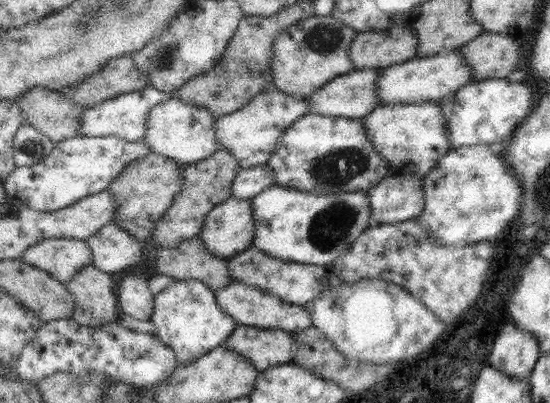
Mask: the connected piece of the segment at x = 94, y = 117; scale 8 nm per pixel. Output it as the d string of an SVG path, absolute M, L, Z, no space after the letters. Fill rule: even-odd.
M154 87L120 95L96 106L83 108L80 116L80 136L82 137L118 137L122 141L136 142L146 134L146 119L149 119L150 110L158 104L170 100L174 95L162 93Z

